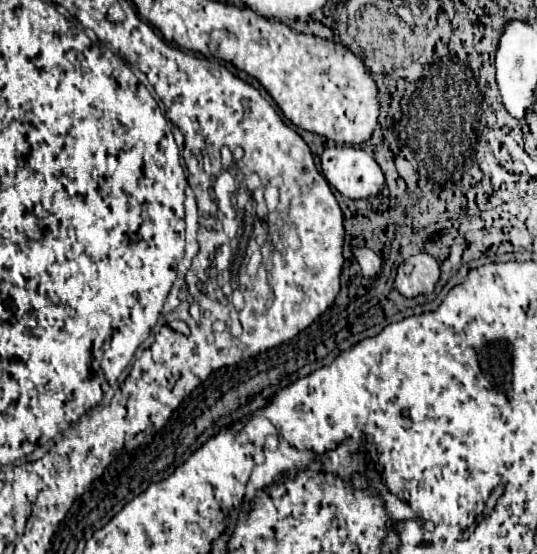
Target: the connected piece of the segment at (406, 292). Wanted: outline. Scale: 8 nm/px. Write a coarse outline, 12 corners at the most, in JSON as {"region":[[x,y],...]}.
{"region":[[419,253],[399,267],[403,297],[431,293],[441,275],[431,255]]}

